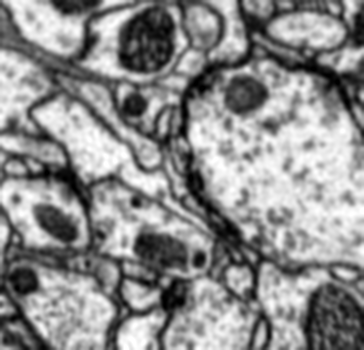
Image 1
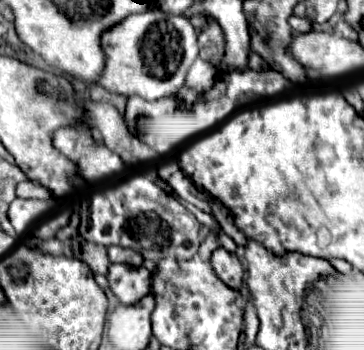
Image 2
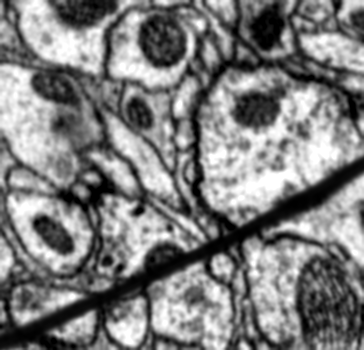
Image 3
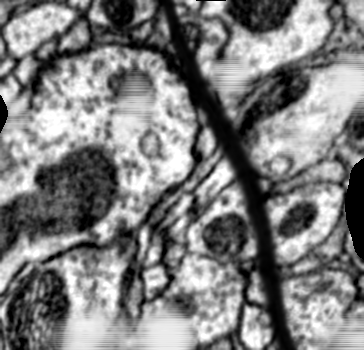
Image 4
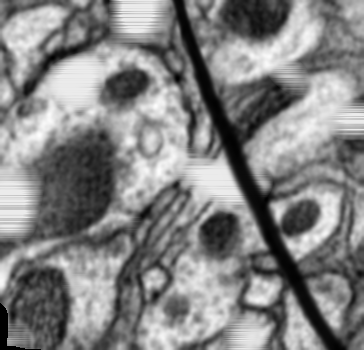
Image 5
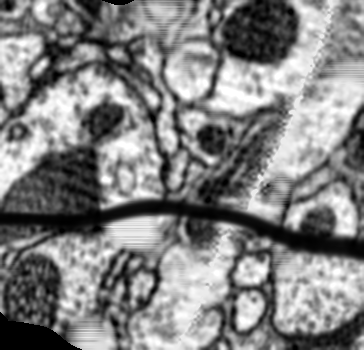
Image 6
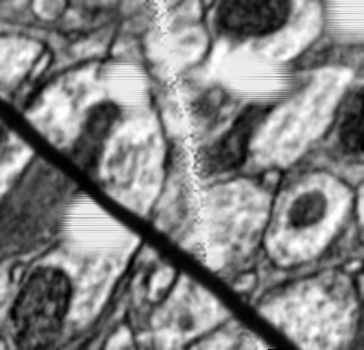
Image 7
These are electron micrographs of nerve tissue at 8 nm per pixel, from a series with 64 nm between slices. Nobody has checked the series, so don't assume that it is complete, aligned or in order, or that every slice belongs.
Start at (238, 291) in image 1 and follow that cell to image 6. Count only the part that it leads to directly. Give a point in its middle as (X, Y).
(139, 286)

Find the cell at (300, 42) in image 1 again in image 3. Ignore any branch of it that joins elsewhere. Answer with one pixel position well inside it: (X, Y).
(335, 51)

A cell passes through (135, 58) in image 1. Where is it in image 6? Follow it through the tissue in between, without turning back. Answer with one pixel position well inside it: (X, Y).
(189, 70)

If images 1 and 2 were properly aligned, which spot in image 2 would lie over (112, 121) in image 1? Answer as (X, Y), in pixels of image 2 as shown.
(124, 144)

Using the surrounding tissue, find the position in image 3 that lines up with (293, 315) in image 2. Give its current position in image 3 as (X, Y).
(290, 307)

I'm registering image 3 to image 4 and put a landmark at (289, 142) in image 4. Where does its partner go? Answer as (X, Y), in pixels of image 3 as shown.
(55, 143)

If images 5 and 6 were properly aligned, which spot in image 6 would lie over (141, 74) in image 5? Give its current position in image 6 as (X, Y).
(119, 108)

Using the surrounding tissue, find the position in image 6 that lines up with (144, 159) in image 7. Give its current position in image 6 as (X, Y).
(142, 171)

